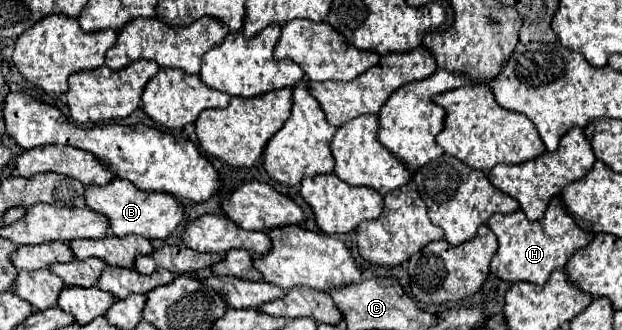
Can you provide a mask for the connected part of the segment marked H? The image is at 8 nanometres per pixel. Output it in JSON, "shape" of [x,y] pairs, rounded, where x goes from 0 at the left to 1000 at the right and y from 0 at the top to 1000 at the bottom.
{"shape":[[[899,597],[886,603],[876,658],[870,670],[850,670],[841,639],[825,639],[815,652],[793,652],[783,682],[802,724],[802,755],[793,773],[789,791],[789,827],[796,827],[809,852],[847,852],[860,864],[873,864],[883,833],[892,815],[902,815],[912,803],[915,779],[931,755],[941,748],[953,712],[941,694],[934,694],[915,639],[908,639],[908,621]]]}

